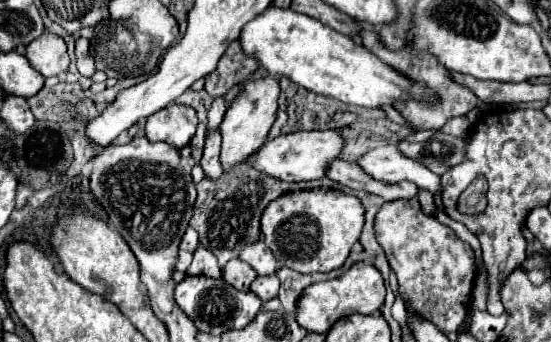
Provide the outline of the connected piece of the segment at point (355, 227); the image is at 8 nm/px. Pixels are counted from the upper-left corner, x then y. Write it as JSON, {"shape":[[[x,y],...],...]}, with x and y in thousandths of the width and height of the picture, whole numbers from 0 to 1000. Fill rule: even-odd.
{"shape":[[[537,558],[494,588],[475,629],[475,681],[508,775],[541,798],[595,798],[624,775],[661,664],[661,605],[621,558]]]}

